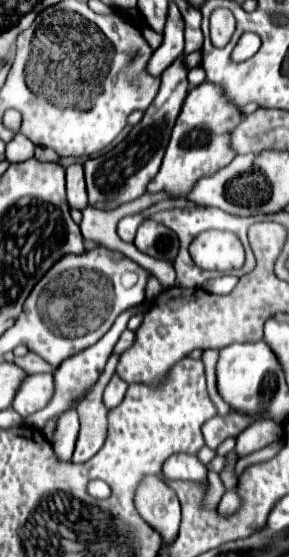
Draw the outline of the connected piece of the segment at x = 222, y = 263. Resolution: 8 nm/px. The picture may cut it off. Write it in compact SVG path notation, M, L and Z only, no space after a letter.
M204 231L192 241L192 259L202 269L240 269L244 265L244 247L230 231Z

